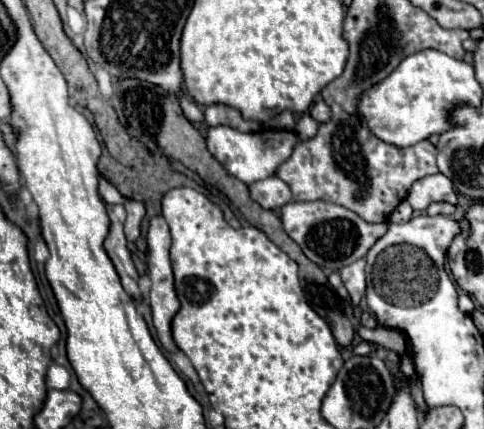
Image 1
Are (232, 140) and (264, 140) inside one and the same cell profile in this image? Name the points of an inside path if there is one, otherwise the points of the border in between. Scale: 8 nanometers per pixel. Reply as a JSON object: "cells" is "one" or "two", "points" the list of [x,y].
{"cells":"one","points":[[248,143]]}

